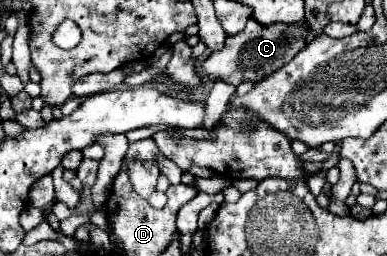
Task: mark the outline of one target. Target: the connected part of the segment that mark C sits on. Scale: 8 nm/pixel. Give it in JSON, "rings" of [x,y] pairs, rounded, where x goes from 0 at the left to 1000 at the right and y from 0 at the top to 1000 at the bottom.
{"rings":[[[654,74],[638,82],[633,113],[602,145],[587,145],[576,191],[550,199],[514,262],[509,285],[540,316],[581,316],[597,332],[623,332],[628,316],[674,316],[690,293],[711,285],[731,254],[742,254],[778,184],[798,160],[798,121],[783,121],[783,105],[669,105]]]}

